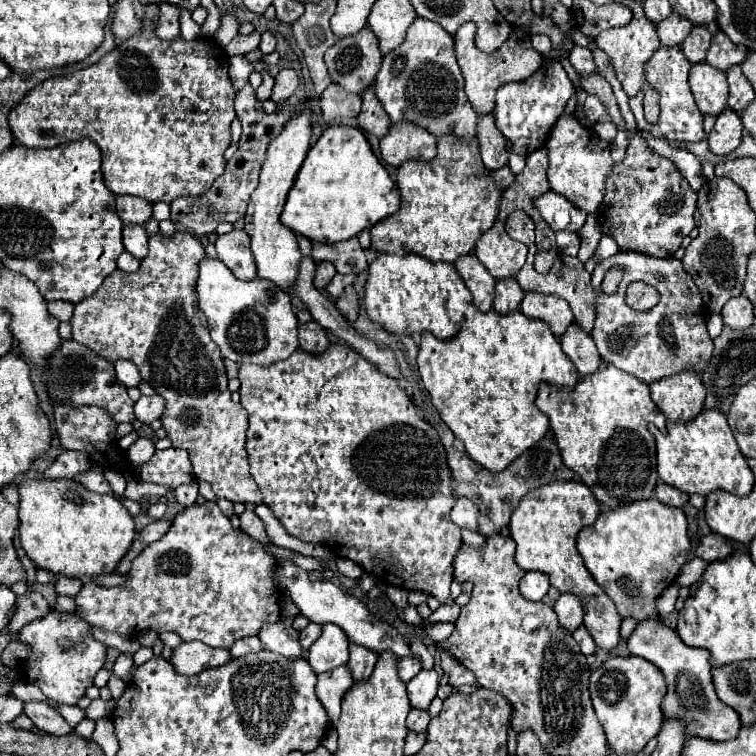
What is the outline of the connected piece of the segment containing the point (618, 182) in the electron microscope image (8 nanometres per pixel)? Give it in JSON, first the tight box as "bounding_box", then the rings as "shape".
{"bounding_box":[596,99,696,257],"shape":[[[610,99],[604,105],[616,127],[624,129],[628,137],[628,149],[626,157],[620,163],[614,163],[606,179],[604,201],[596,211],[602,235],[610,235],[618,243],[620,251],[638,251],[652,257],[672,257],[680,249],[682,239],[694,229],[696,193],[690,189],[672,161],[654,153],[638,131],[626,131],[626,121],[622,119],[616,99]]]}

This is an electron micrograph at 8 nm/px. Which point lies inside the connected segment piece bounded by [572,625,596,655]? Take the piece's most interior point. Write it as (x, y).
(586, 643)

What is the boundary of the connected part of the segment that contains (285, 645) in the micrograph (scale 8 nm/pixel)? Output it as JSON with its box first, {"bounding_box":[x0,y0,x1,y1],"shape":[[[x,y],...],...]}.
{"bounding_box":[258,621,304,659],"shape":[[[284,621],[270,623],[270,625],[262,627],[258,637],[262,639],[264,649],[280,653],[288,659],[304,657],[304,649],[300,647],[300,641],[298,641],[298,631],[292,625],[284,623]]]}

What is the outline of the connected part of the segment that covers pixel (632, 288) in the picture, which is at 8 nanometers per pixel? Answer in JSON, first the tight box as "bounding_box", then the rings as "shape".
{"bounding_box":[626,281,660,311],"shape":[[[636,281],[628,286],[626,301],[635,310],[647,311],[660,301],[660,295],[658,295],[656,287],[648,287],[648,283]]]}

